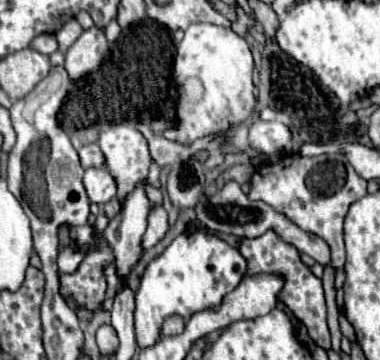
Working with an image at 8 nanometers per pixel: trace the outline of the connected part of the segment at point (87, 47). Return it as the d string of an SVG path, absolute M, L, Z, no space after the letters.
M100 28L84 30L82 36L66 52L66 72L72 82L82 80L90 72L96 72L102 66L104 56L108 54L108 40Z

